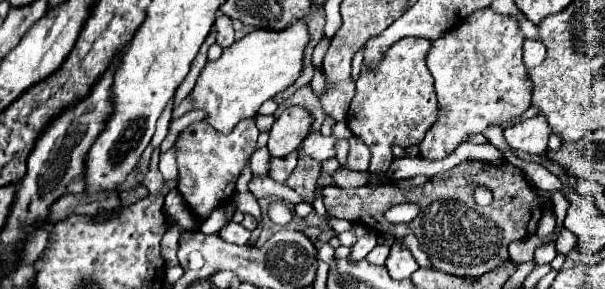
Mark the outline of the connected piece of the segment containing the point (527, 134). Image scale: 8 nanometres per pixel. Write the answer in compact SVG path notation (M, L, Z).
M539 114L539 116L527 118L527 120L515 124L513 128L507 128L505 130L505 140L517 152L523 152L523 154L539 154L541 156L547 150L549 134L551 134L549 124Z

